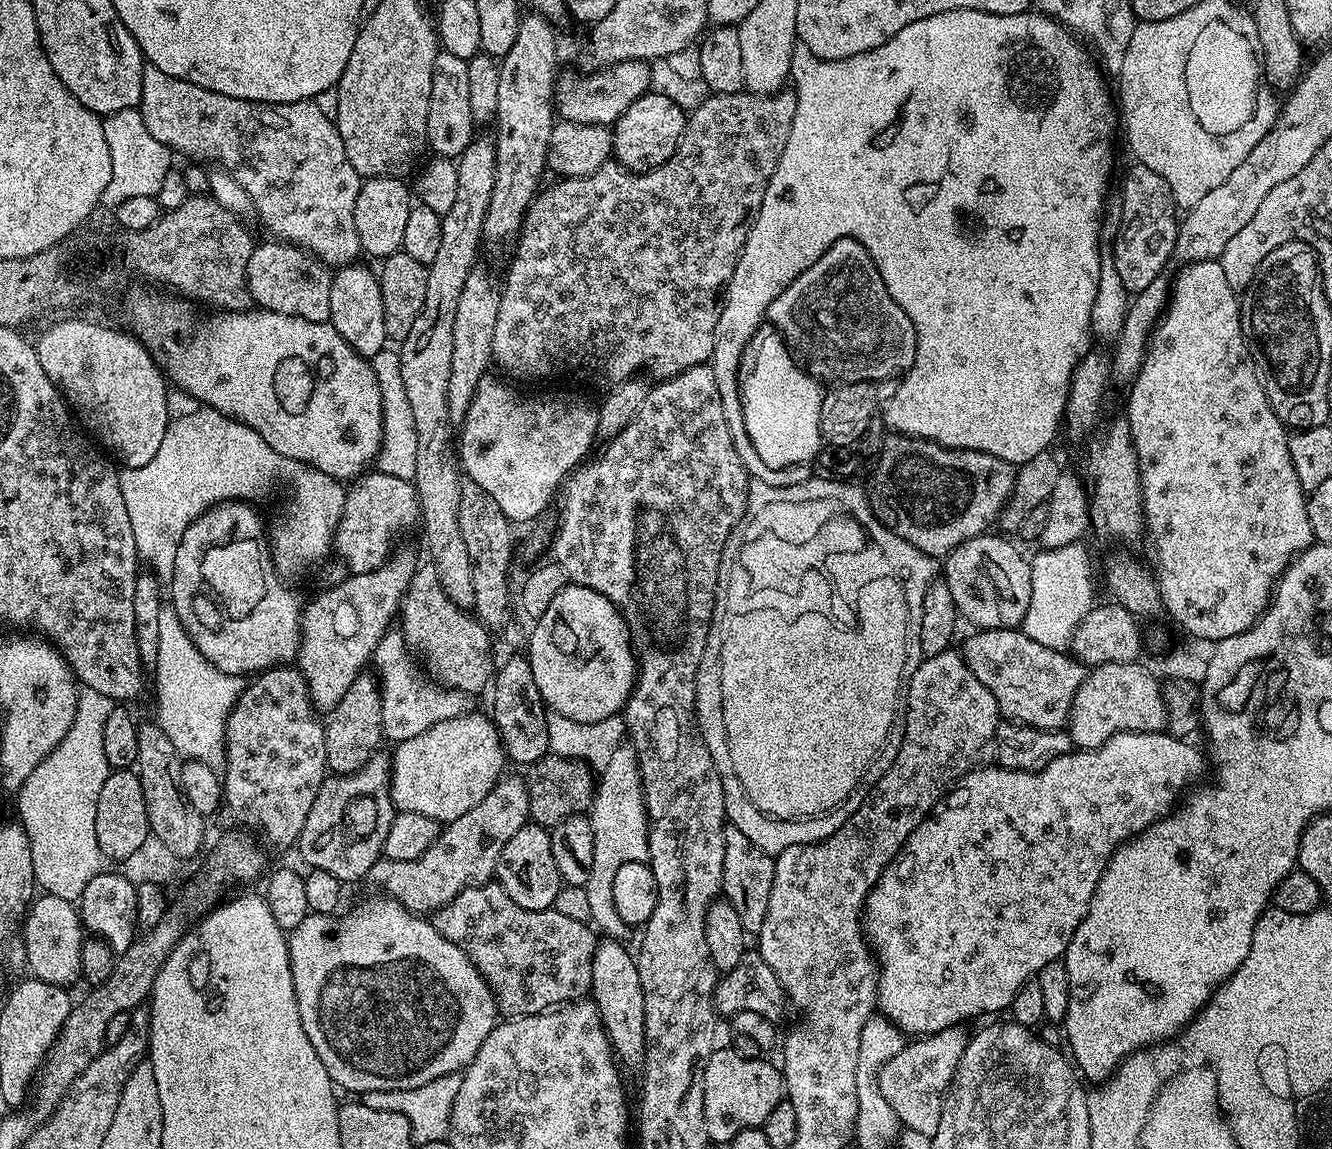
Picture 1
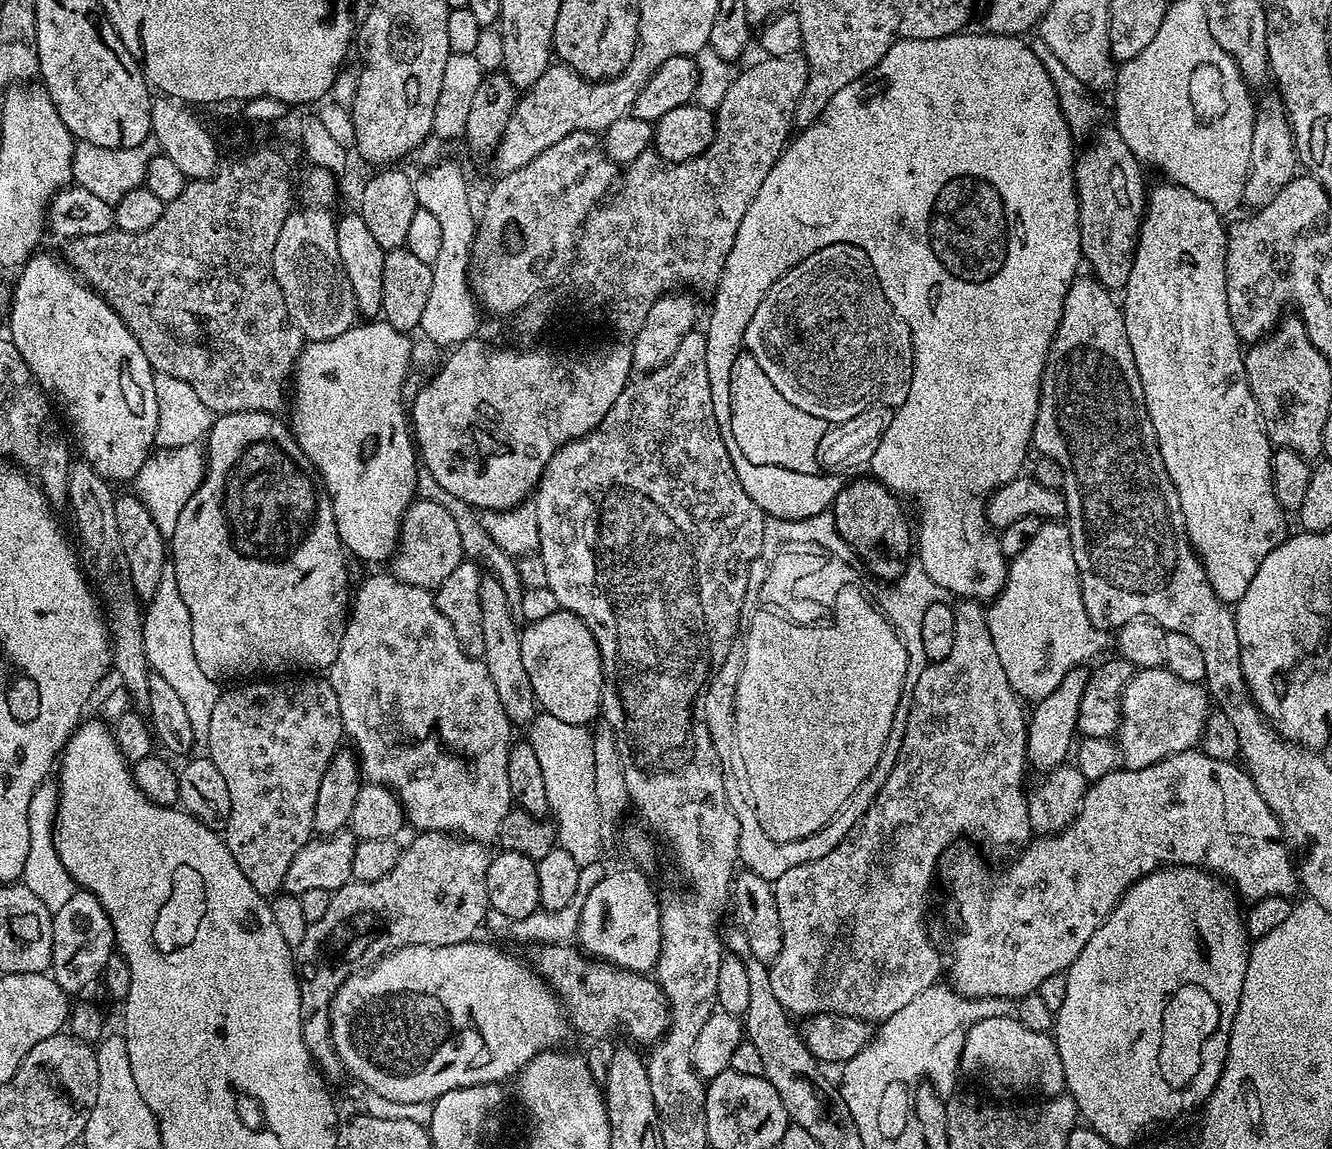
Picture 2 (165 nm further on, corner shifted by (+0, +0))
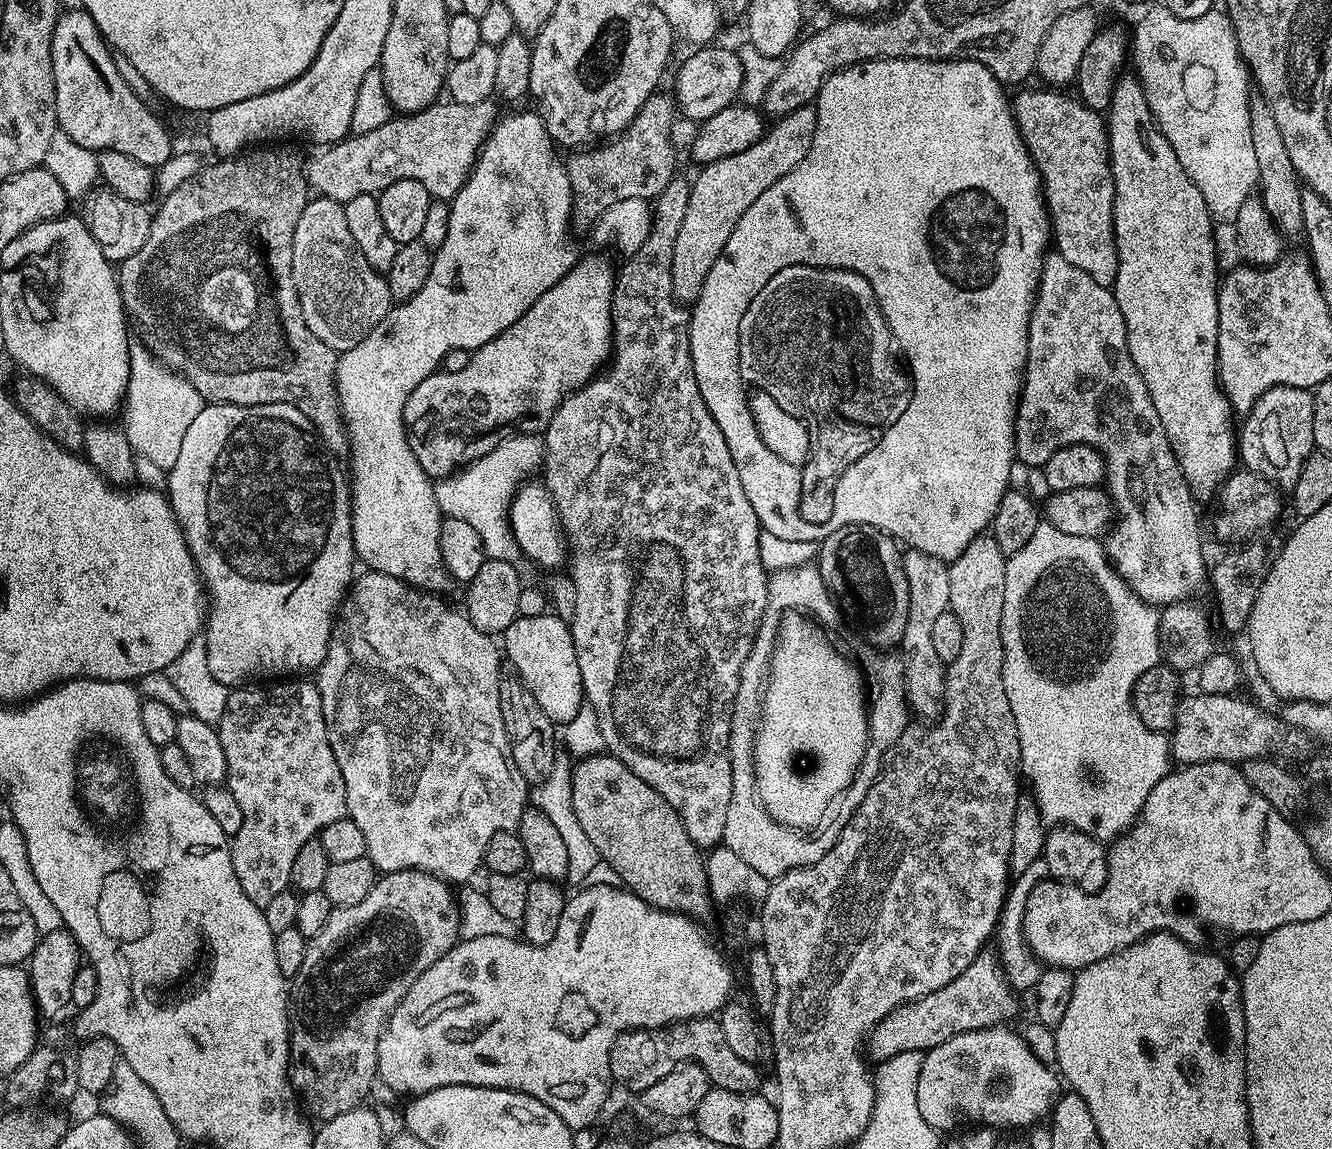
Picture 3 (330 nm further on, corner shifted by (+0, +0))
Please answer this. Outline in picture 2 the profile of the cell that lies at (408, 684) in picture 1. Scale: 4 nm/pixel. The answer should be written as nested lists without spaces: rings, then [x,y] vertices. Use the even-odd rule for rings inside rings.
[[[391,574],[385,576],[372,576],[369,580],[364,580],[360,584],[360,589],[355,589],[354,595],[350,600],[350,611],[348,614],[348,623],[344,625],[344,633],[342,634],[342,646],[338,646],[338,658],[334,658],[334,662],[326,669],[326,679],[330,682],[330,686],[334,686],[334,694],[338,694],[338,710],[342,710],[342,726],[344,727],[345,737],[354,745],[354,751],[360,761],[360,771],[365,781],[374,784],[383,784],[385,788],[392,789],[400,803],[404,805],[406,820],[409,825],[412,824],[416,830],[420,832],[446,832],[449,834],[459,834],[469,840],[479,840],[481,842],[491,841],[498,834],[498,826],[502,826],[502,818],[506,818],[506,814],[513,811],[514,801],[510,794],[510,777],[506,775],[506,766],[508,765],[508,752],[513,746],[514,732],[513,725],[508,723],[506,718],[506,710],[502,710],[502,702],[498,702],[498,693],[494,690],[494,682],[490,682],[490,674],[486,670],[483,659],[468,656],[462,650],[462,646],[458,642],[458,638],[454,634],[454,626],[450,622],[446,622],[446,618],[438,610],[435,595],[429,589],[422,586],[410,586],[406,582],[396,579]]]

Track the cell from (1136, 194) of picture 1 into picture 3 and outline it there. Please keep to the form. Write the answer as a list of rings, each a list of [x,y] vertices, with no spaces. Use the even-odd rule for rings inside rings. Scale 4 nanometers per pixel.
[[[1045,91],[1020,92],[1016,100],[1014,96],[1011,106],[1020,136],[1040,172],[1055,251],[1066,258],[1066,262],[1074,262],[1078,270],[1086,270],[1086,274],[1090,274],[1098,286],[1112,288],[1118,278],[1118,250],[1114,234],[1114,174],[1112,160],[1108,156],[1108,126],[1105,117],[1080,103],[1075,95],[1059,96],[1059,91]]]

